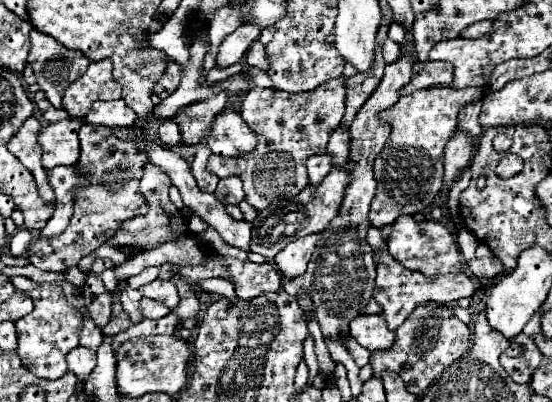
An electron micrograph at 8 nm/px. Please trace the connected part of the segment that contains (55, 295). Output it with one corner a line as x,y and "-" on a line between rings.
56,282
42,284
42,288
34,288
30,292
24,292
32,298
34,310
32,314
20,318
16,322
16,334
18,334
18,346
16,352
22,360
22,364
38,378
46,380
58,380
66,374
66,354
78,346
78,334
82,330
82,314
74,310

